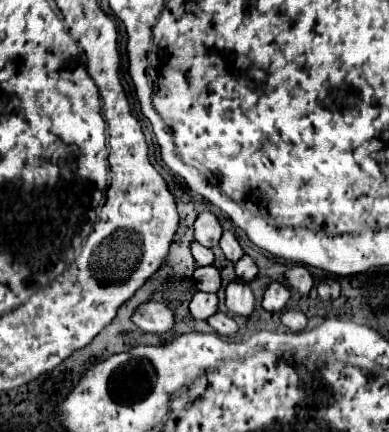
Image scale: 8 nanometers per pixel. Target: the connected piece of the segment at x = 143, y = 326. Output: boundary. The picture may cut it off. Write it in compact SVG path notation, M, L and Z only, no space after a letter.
M146 302L140 304L134 314L132 322L142 330L142 332L154 332L154 334L164 334L174 326L174 312L164 306L162 302Z

